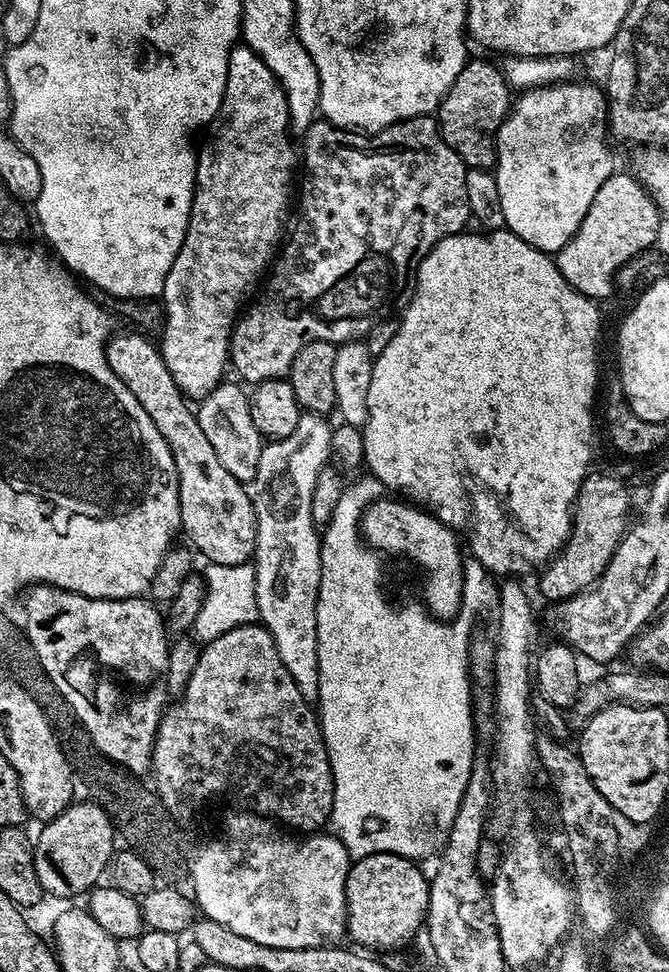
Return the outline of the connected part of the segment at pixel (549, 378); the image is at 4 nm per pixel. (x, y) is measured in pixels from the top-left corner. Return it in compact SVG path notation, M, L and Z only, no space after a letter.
M465 230L442 238L442 242L426 254L416 275L416 292L399 317L390 346L373 359L373 380L366 397L368 417L362 427L364 464L387 491L388 488L392 491L389 493L415 502L437 516L453 532L462 536L464 532L467 551L482 562L484 569L493 577L524 578L527 572L535 573L542 562L557 555L568 541L568 535L572 533L576 496L584 484L584 477L590 472L588 463L592 460L592 403L596 400L596 339L600 336L600 312L596 309L599 308L597 301L588 299L568 285L549 253L539 252L507 230L472 231Z

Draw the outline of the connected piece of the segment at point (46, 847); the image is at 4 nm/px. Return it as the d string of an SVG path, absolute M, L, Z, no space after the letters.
M73 802L40 829L40 837L32 844L32 854L35 873L45 894L83 897L103 881L103 876L105 879L118 843L111 819L99 804Z

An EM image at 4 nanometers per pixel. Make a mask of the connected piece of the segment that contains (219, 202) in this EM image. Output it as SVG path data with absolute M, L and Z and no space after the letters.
M247 46L233 47L228 56L226 90L220 101L220 113L207 129L204 145L198 148L196 193L186 238L182 250L178 250L178 258L174 258L174 266L170 266L170 274L166 274L162 293L164 337L158 340L160 354L174 382L193 401L199 402L209 396L225 379L224 367L227 369L230 364L232 329L236 327L241 311L240 299L256 283L261 283L277 255L284 215L288 212L288 203L294 200L292 167L298 164L297 153L296 156L292 153L292 144L288 141L288 132L286 94L278 78L274 78L270 66L266 66L254 50Z

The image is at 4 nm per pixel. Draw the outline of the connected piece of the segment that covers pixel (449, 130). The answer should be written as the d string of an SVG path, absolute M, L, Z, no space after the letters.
M469 59L464 69L454 78L454 86L444 95L438 109L440 137L462 158L465 168L496 167L496 135L510 111L510 85L504 73L488 60Z

